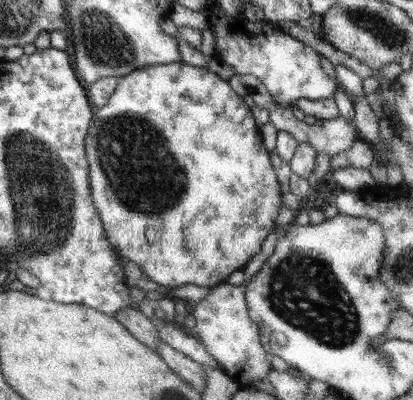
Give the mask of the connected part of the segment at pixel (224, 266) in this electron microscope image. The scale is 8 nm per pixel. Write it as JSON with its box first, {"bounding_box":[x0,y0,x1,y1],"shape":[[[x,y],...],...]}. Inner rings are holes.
{"bounding_box":[88,61,282,289],"shape":[[[182,61],[166,65],[146,66],[120,78],[117,88],[106,102],[97,108],[96,123],[92,124],[92,135],[88,135],[88,159],[92,159],[92,191],[96,191],[96,208],[99,210],[107,239],[122,259],[137,263],[152,281],[169,289],[180,285],[214,287],[227,281],[229,275],[241,270],[262,247],[262,242],[276,228],[275,221],[282,207],[282,191],[269,153],[262,143],[260,127],[241,95],[207,66],[192,66]],[[154,228],[155,240],[148,243],[146,231]]]}

